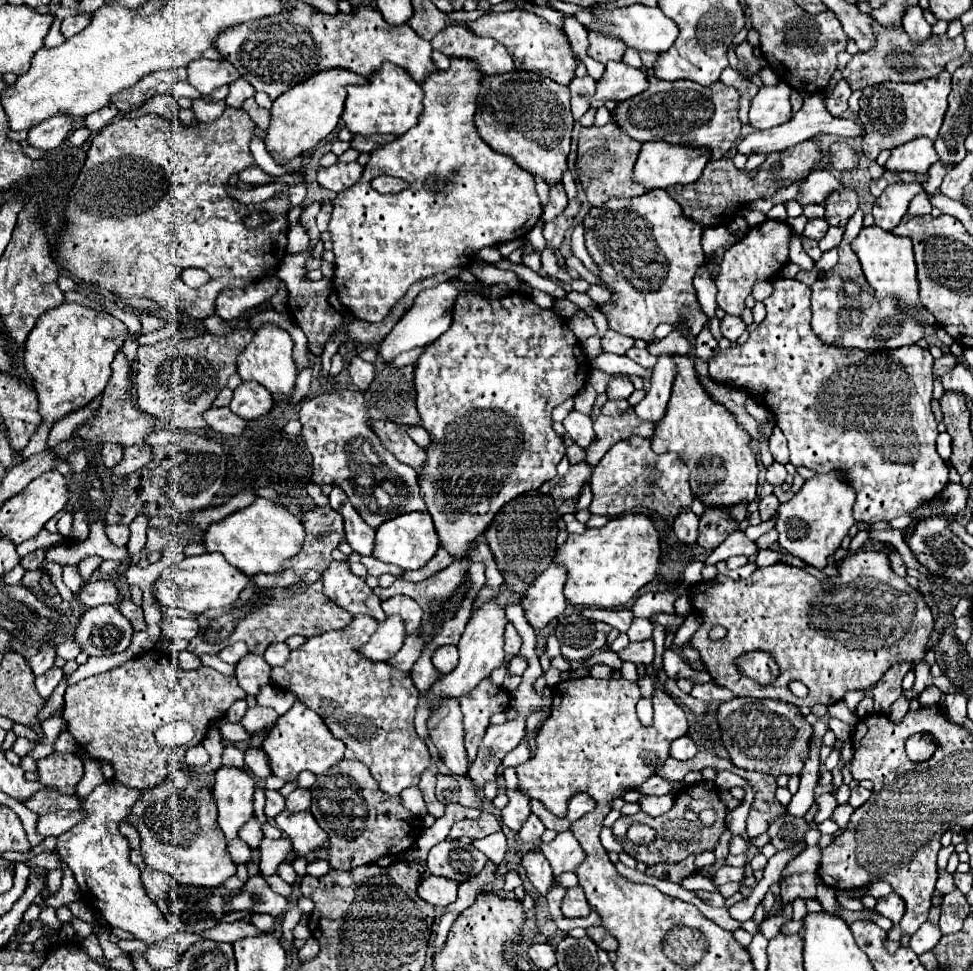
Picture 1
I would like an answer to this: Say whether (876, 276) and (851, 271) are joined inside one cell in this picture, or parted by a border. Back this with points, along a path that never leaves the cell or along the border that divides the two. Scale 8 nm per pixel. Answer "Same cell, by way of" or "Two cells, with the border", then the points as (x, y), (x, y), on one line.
Two cells, with the border (860, 233), (855, 241), (853, 241), (852, 248), (861, 262), (867, 283), (873, 288), (874, 296), (877, 299), (896, 299), (903, 306)

